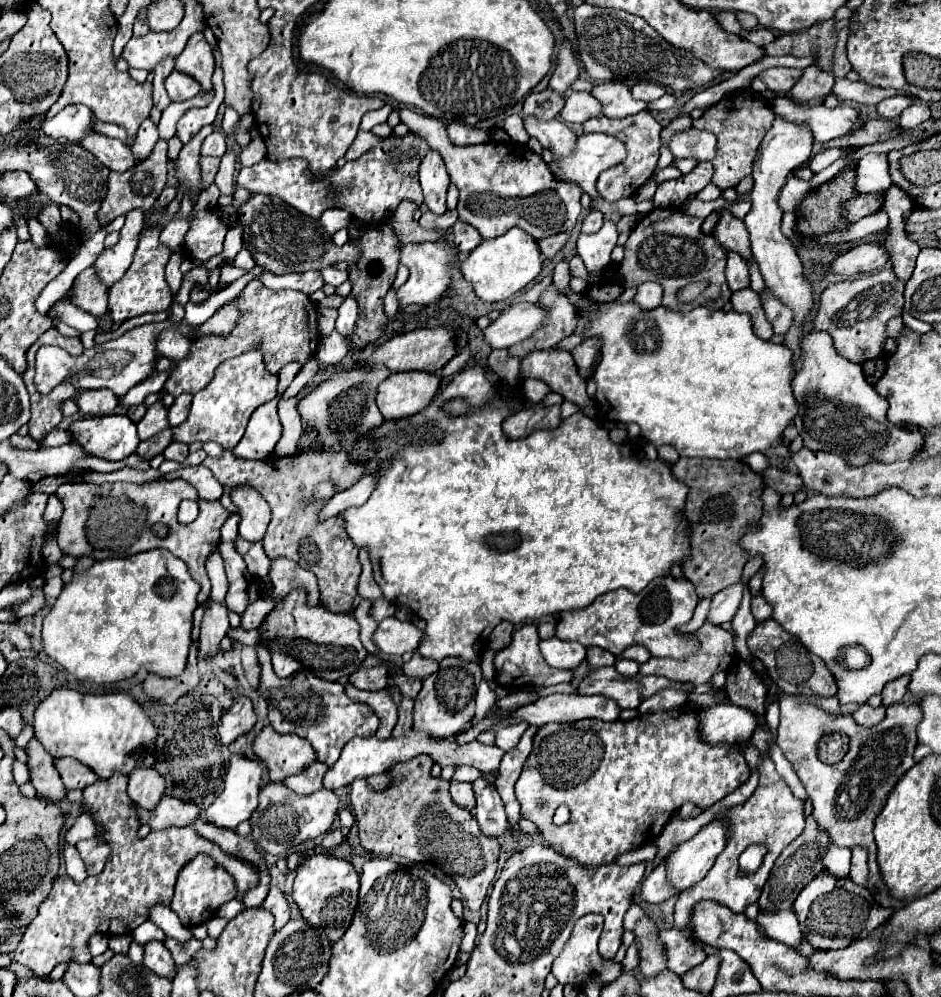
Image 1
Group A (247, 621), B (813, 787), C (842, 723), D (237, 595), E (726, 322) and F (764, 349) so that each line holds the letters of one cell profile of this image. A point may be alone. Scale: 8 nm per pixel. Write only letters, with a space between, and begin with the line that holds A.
A
B C
D
E F

